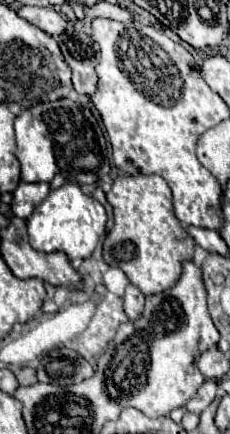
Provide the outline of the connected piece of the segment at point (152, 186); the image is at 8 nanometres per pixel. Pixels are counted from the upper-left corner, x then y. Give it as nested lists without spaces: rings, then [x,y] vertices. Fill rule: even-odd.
[[[119,175],[107,193],[107,201],[113,207],[115,225],[103,241],[105,263],[109,267],[119,267],[143,295],[171,289],[181,277],[181,263],[193,257],[195,241],[185,233],[173,213],[167,181],[159,175]]]

